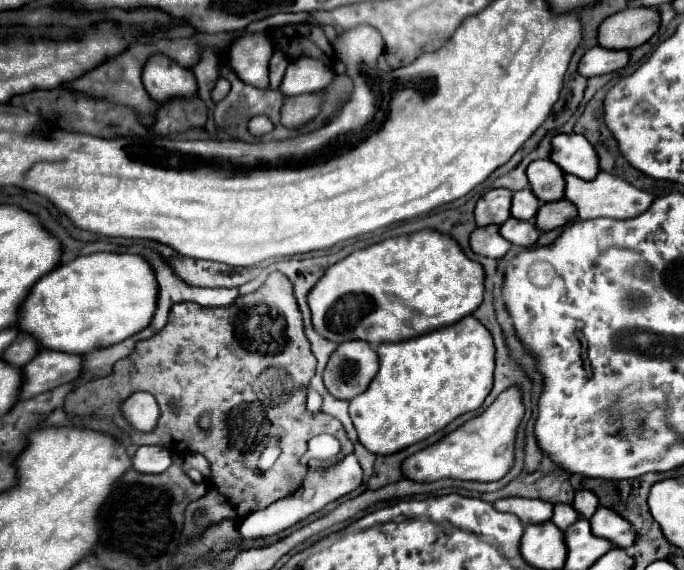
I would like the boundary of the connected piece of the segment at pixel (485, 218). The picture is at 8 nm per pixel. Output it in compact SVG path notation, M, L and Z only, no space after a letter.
M495 188L483 194L477 200L475 206L475 222L477 226L489 226L489 224L503 224L509 218L509 206L511 206L511 190Z

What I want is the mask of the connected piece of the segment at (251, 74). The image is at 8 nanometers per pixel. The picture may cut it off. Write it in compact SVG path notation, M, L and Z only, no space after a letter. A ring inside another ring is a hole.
M267 32L240 36L230 47L229 66L237 74L237 78L243 80L245 84L251 84L257 88L269 88L269 76L267 74L269 74L269 58L271 58L273 51L272 40L269 40Z

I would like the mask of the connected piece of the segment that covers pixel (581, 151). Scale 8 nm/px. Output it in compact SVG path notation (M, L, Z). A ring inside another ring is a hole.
M557 134L551 140L551 160L567 174L591 180L599 174L599 160L595 160L595 150L581 134Z

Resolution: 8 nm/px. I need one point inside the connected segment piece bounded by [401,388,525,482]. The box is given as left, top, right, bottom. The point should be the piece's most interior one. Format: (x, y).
(482, 450)

